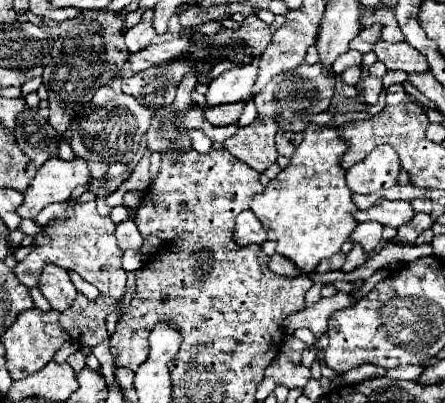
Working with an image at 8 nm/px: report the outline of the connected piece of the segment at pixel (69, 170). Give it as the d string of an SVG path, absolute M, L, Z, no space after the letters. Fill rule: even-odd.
M59 157L49 159L35 175L29 185L29 193L25 193L25 201L17 213L23 219L35 219L43 207L57 201L67 201L71 191L79 185L87 185L91 181L87 161L73 159L63 161Z

